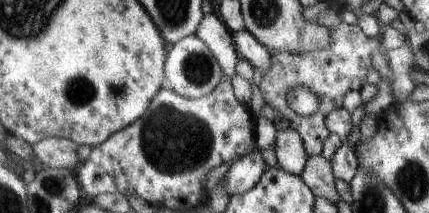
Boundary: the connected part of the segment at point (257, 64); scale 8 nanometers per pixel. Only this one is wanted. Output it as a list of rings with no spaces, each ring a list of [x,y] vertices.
[[[246,29],[240,30],[236,33],[231,33],[237,52],[240,58],[246,59],[248,63],[256,69],[260,75],[264,76],[270,71],[270,66],[272,65],[270,52]]]

